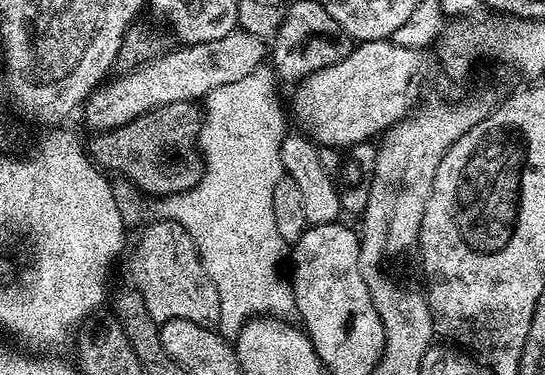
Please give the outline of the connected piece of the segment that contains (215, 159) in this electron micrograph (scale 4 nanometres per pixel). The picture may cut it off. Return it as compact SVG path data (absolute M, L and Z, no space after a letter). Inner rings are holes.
M262 64L251 76L243 76L242 80L215 88L205 96L198 134L202 171L199 181L192 188L182 193L146 200L135 193L132 185L120 184L114 187L116 206L126 227L133 228L150 221L177 222L191 236L204 271L219 292L221 318L217 321L216 329L221 337L230 340L236 339L237 333L250 318L272 316L289 320L297 313L293 287L279 272L279 266L284 256L285 259L287 256L287 243L278 234L271 207L275 186L285 176L281 146L287 132L273 82L275 75L272 69Z

